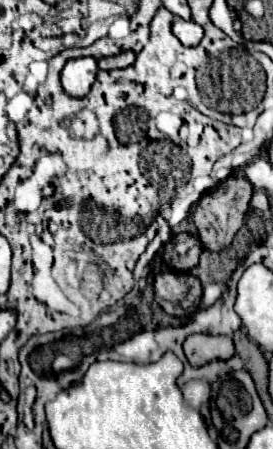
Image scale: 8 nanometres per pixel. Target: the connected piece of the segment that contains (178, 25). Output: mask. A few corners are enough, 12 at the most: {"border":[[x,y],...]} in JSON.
{"border":[[173,22],[173,34],[183,46],[197,46],[203,40],[199,24]]}

